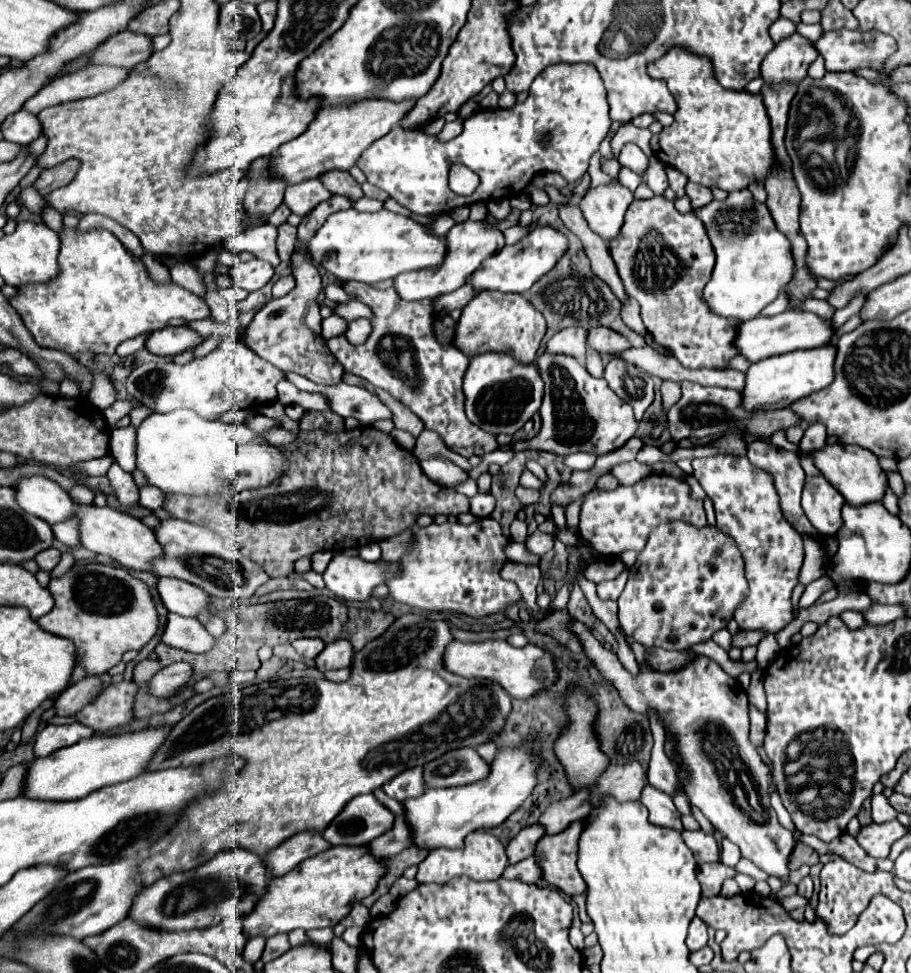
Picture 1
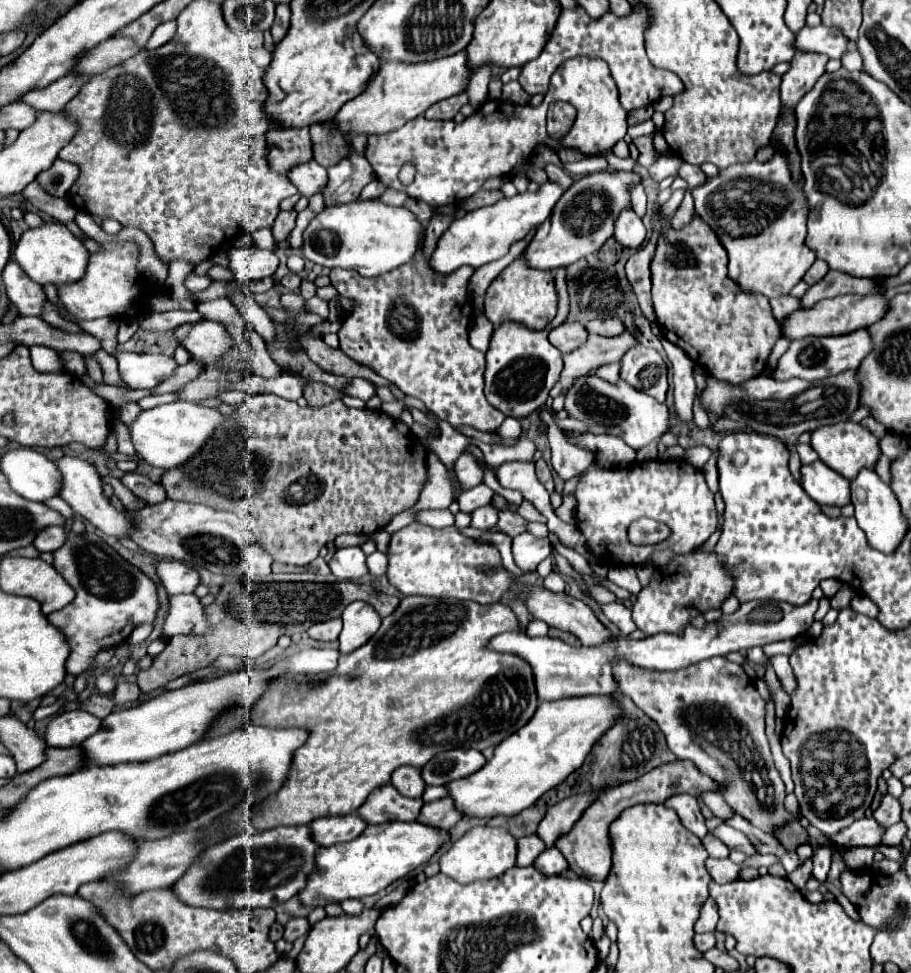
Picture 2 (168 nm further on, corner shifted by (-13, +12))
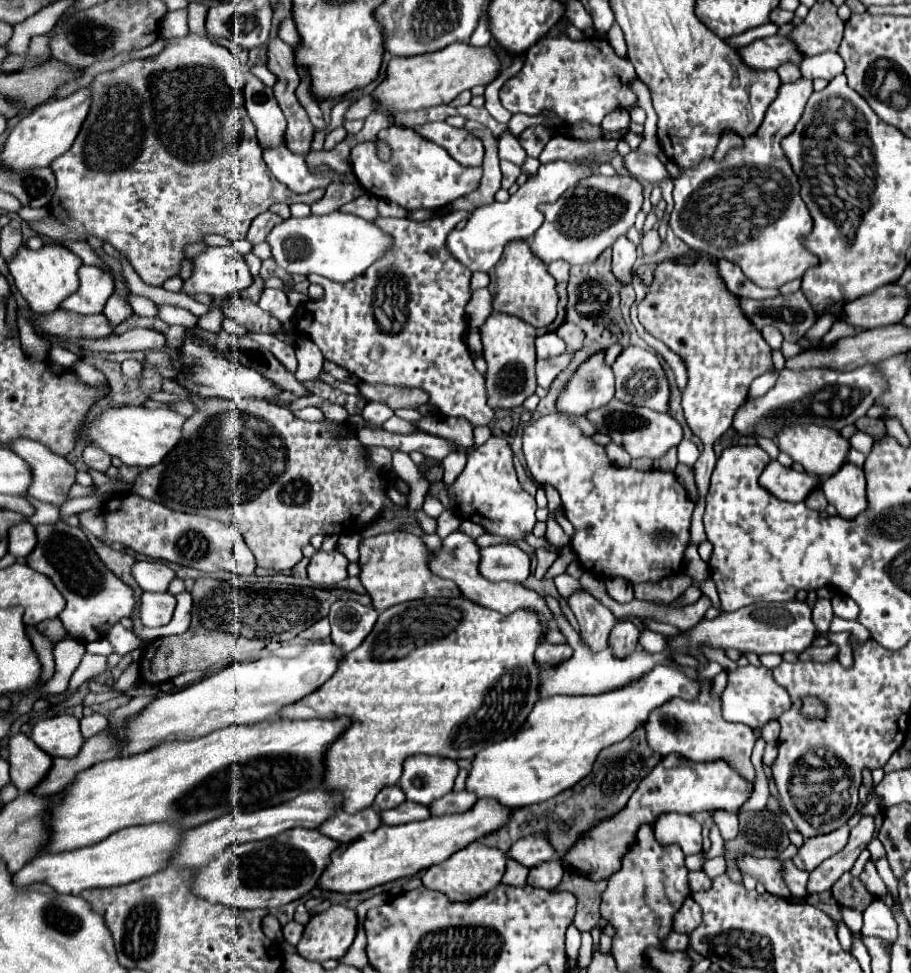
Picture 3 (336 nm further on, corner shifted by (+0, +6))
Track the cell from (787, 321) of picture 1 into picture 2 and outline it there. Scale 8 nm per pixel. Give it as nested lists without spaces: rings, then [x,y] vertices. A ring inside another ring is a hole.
[[[842,295],[842,297],[834,297],[834,299],[822,299],[818,303],[814,303],[808,309],[796,309],[790,315],[786,315],[780,321],[780,329],[782,329],[782,337],[786,337],[788,341],[792,339],[802,339],[802,337],[824,337],[824,335],[846,335],[850,331],[856,329],[864,329],[870,323],[876,323],[886,311],[886,299],[882,295],[874,295],[874,297],[860,297],[860,295]]]

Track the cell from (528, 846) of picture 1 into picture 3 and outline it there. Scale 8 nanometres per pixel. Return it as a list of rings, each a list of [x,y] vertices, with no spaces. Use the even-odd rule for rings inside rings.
[[[507,861],[507,871],[503,875],[503,885],[511,885],[511,887],[523,887],[527,883],[527,869],[521,869],[521,865],[517,865],[515,861]]]

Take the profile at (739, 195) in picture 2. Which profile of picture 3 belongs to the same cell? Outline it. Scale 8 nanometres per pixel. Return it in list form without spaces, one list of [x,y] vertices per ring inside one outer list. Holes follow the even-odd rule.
[[[801,77],[795,83],[781,85],[777,99],[769,105],[759,129],[753,135],[743,137],[743,147],[731,149],[721,161],[715,161],[713,157],[709,157],[709,159],[703,159],[697,167],[691,167],[691,169],[679,167],[679,177],[673,179],[675,209],[669,221],[669,227],[673,229],[673,233],[681,241],[685,241],[693,251],[699,249],[739,265],[745,277],[749,277],[759,287],[779,289],[787,281],[801,279],[811,265],[815,267],[819,263],[819,259],[811,251],[807,251],[805,245],[801,243],[801,237],[811,233],[809,229],[813,229],[813,219],[799,195],[799,179],[793,173],[791,163],[785,157],[781,147],[781,139],[793,133],[797,121],[805,111],[805,105],[811,93],[813,93],[813,81],[805,77]]]

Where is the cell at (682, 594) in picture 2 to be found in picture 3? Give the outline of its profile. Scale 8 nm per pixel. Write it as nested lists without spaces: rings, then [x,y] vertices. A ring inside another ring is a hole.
[[[623,621],[615,625],[615,629],[609,633],[609,649],[617,659],[625,659],[633,649],[637,647],[639,631],[631,621]]]

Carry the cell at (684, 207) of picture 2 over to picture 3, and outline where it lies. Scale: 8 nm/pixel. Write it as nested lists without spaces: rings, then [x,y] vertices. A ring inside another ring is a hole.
[[[652,229],[642,237],[642,249],[646,255],[654,254],[661,247],[661,240],[658,232]]]

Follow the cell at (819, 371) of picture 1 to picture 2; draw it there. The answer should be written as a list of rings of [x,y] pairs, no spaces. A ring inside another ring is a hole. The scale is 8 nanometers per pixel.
[[[858,329],[858,331],[852,331],[850,335],[838,335],[838,337],[796,339],[790,343],[788,351],[778,359],[778,365],[776,365],[772,377],[778,381],[786,381],[792,377],[798,377],[804,381],[826,379],[830,375],[838,375],[842,371],[856,369],[868,351],[870,351],[870,335],[866,329]]]

